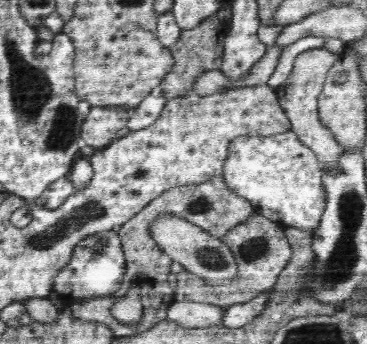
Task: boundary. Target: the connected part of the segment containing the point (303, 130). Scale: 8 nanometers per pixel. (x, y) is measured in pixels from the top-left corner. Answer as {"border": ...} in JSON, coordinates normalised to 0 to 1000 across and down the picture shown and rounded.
{"border":[[[853,140],[823,151],[804,172],[793,215],[777,244],[752,253],[763,311],[774,317],[793,378],[815,407],[861,451],[880,497],[902,497],[926,477],[937,430],[913,407],[907,387],[872,352],[866,291],[899,198],[918,180],[924,160],[883,140]]]}

